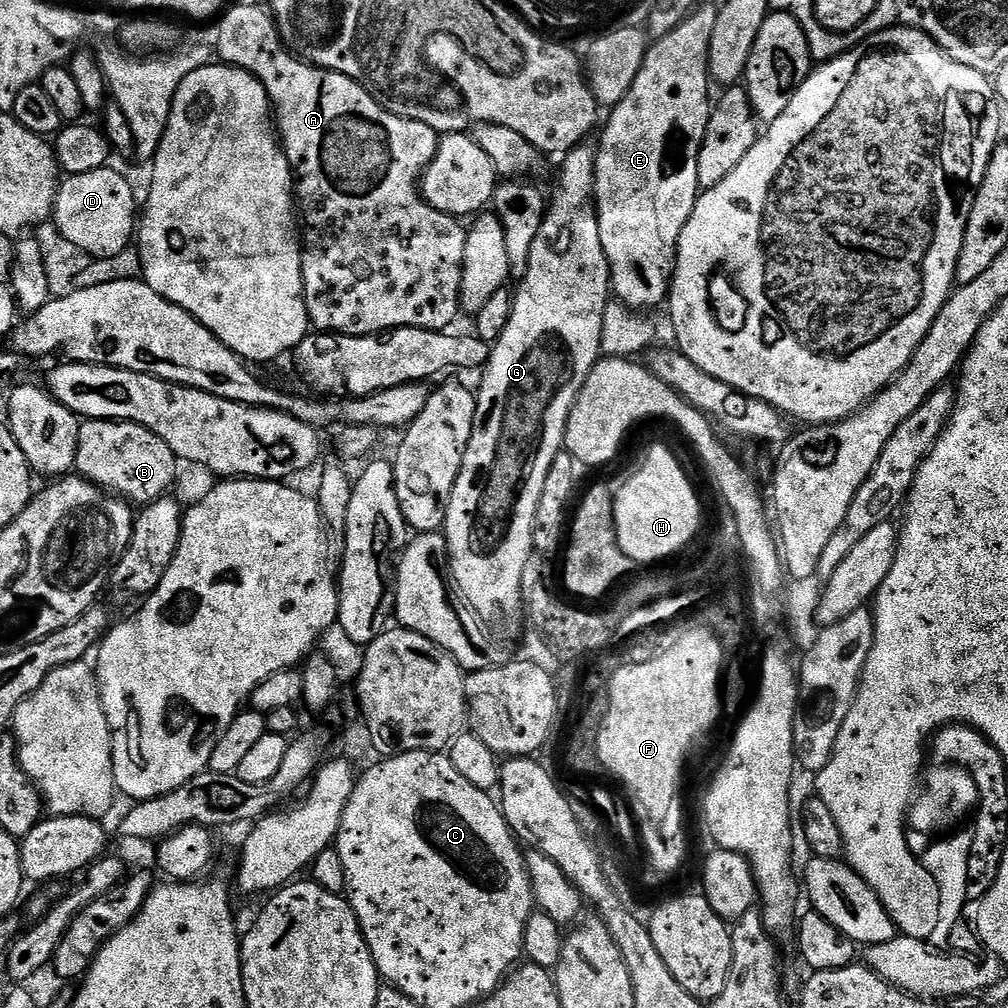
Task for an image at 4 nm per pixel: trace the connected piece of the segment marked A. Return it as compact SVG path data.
M240 4L229 7L227 11L219 17L220 33L216 36L216 44L214 43L214 52L223 63L232 65L233 68L241 68L250 74L254 74L254 78L258 78L258 82L262 82L262 86L268 95L268 101L272 104L274 113L274 124L278 129L278 139L283 147L288 164L292 167L292 175L294 177L294 196L298 201L298 212L302 217L302 282L304 283L304 301L306 302L306 310L308 311L308 318L311 327L317 333L336 333L338 335L350 336L373 336L377 334L388 334L393 329L418 327L425 328L426 331L443 332L451 329L452 323L456 320L456 315L461 315L462 309L460 306L460 287L462 286L462 265L464 265L464 251L466 250L466 228L457 217L434 210L434 206L430 206L424 201L424 194L422 191L422 181L424 179L424 172L430 166L430 162L434 158L436 148L440 144L440 136L430 126L426 126L426 122L414 122L410 118L402 118L398 114L394 114L390 110L386 110L380 105L371 94L364 89L364 87L356 80L352 80L348 76L343 76L337 72L327 72L324 68L317 68L316 65L308 63L307 60L301 58L295 51L288 52L288 48L284 45L285 37L282 35L271 11L267 7L259 8L256 4Z

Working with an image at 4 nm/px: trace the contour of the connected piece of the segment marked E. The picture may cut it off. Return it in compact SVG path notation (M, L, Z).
M704 4L697 12L692 12L677 28L668 28L665 37L657 39L655 43L647 49L645 60L638 70L637 77L634 78L633 85L629 92L625 94L620 102L607 114L608 121L604 124L604 133L600 136L600 144L595 145L596 153L596 184L595 184L595 209L598 220L598 230L601 232L602 250L608 259L609 270L611 272L611 291L615 299L626 307L635 310L648 310L646 308L656 308L665 303L672 286L672 270L676 267L676 247L680 241L682 230L690 218L690 214L696 205L696 197L700 195L702 189L698 182L698 154L706 134L708 119L712 113L714 104L708 101L708 84L710 85L710 73L708 70L708 51L710 50L710 34L714 34L714 22L716 21L717 5Z

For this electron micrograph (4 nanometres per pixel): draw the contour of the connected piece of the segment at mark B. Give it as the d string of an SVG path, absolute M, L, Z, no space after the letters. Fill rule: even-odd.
M84 420L78 434L75 471L136 506L153 504L173 491L176 455L150 430L122 420Z

